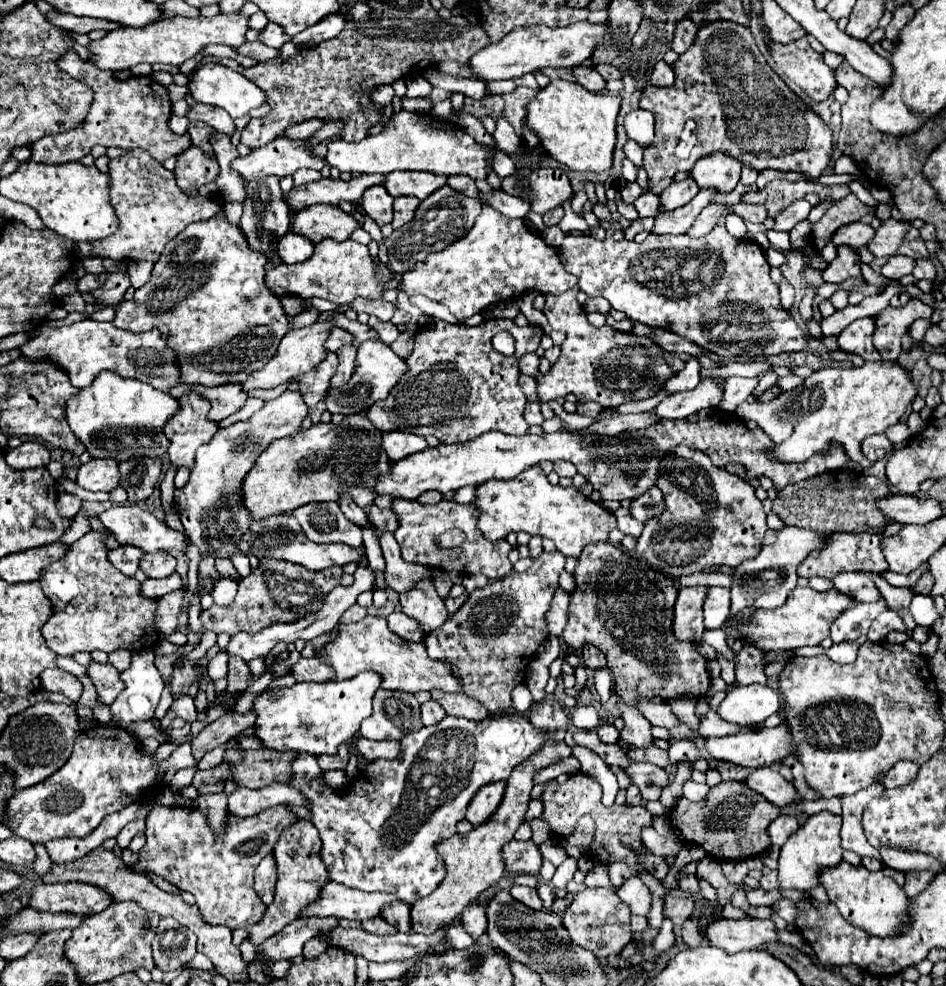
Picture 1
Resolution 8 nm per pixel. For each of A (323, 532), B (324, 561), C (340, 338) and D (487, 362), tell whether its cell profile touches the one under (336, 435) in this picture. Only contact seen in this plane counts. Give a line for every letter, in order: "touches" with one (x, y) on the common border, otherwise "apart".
A: touches (313, 502)
B: touches (272, 514)
C: apart
D: touches (372, 423)

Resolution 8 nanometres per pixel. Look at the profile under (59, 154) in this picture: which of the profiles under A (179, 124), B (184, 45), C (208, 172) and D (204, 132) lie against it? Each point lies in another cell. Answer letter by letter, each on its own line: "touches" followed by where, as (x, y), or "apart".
A: touches (172, 130)
B: touches (99, 68)
C: touches (184, 150)
D: touches (190, 138)

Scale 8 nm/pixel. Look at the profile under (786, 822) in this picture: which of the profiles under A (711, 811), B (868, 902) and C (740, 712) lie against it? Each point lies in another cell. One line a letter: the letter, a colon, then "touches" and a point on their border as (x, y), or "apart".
A: touches (768, 825)
B: apart
C: apart

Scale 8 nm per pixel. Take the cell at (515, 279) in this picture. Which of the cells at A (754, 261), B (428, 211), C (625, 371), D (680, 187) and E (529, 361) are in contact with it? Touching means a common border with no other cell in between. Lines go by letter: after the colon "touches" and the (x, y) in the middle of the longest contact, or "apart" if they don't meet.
A: touches (567, 270)
B: touches (447, 246)
C: touches (562, 293)
D: apart
E: apart

